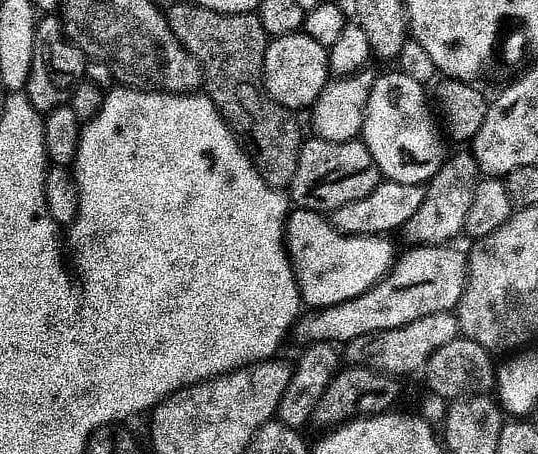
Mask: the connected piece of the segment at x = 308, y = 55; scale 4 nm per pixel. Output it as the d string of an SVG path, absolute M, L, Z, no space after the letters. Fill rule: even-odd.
M305 34L280 36L269 41L263 74L272 99L291 110L310 110L332 79L330 54L320 42L312 42Z

